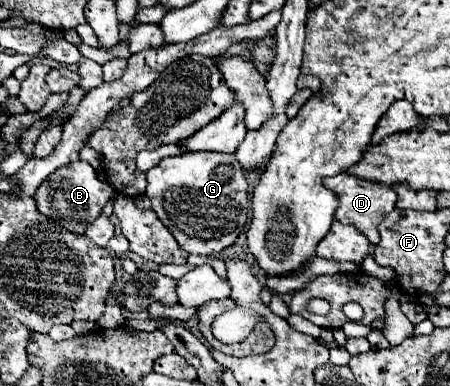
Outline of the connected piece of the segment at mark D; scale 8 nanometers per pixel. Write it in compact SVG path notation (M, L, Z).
M337 174L337 176L331 176L331 178L323 178L323 186L333 190L339 198L339 206L335 210L335 220L339 220L341 224L355 226L359 232L363 232L369 238L371 244L377 244L379 242L377 226L385 218L385 214L389 214L395 208L397 192L389 186L369 182L369 180L361 180L361 178L355 178L351 174Z

